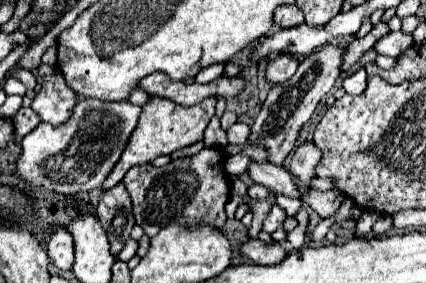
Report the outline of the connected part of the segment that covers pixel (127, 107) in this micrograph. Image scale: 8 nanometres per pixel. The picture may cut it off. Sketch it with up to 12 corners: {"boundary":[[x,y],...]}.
{"boundary":[[82,98],[66,124],[42,122],[16,162],[28,186],[100,188],[140,106]]}

